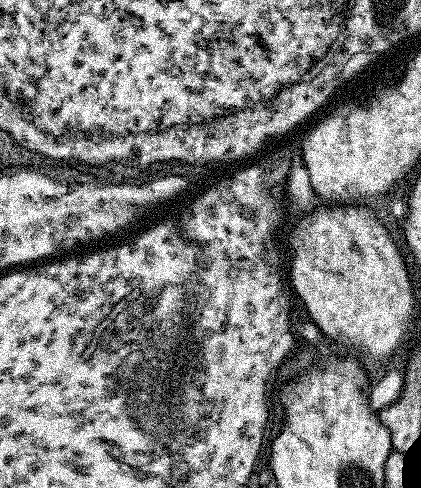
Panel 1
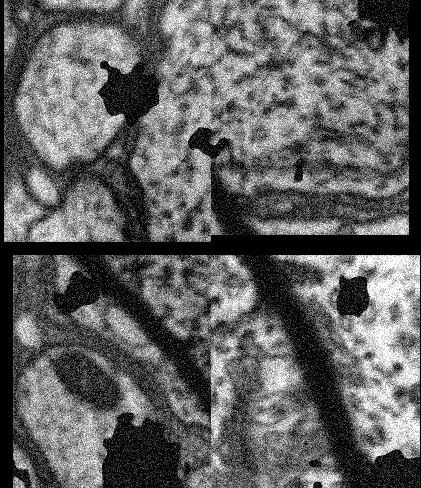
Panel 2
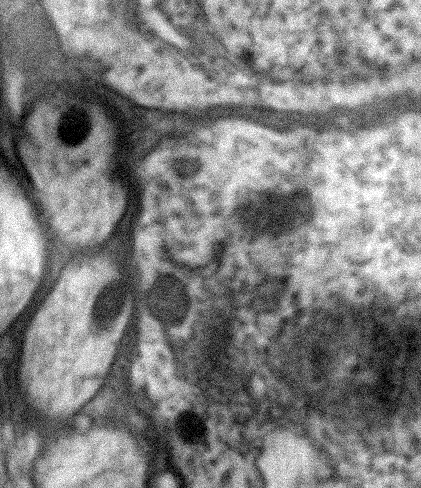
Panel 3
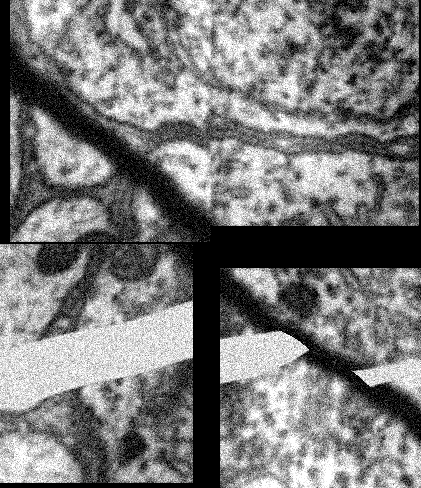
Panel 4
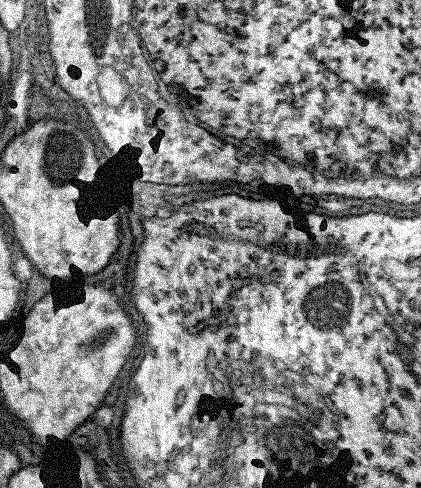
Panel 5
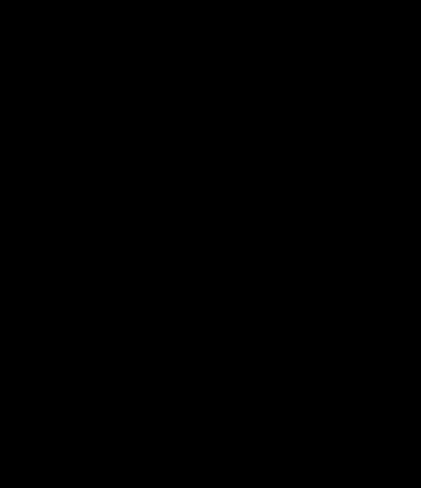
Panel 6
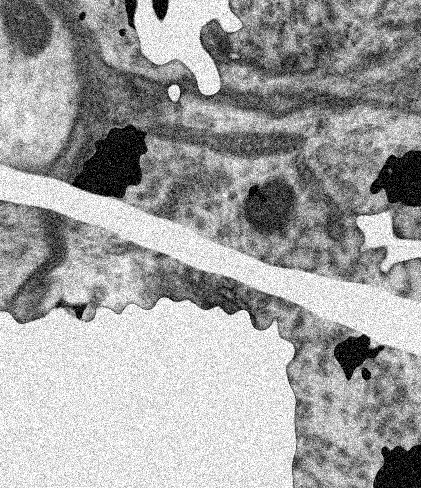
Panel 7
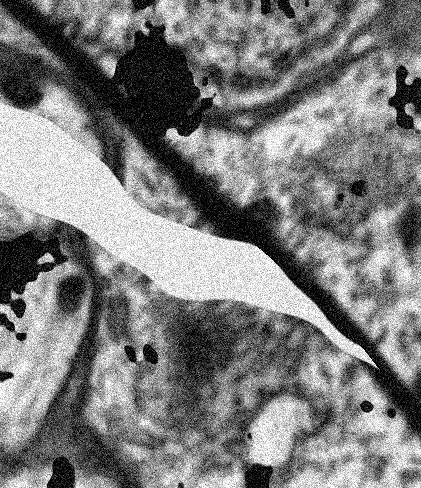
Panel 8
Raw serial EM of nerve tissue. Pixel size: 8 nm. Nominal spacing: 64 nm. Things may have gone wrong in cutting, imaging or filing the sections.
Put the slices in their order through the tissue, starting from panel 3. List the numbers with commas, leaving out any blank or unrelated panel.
3, 4, 8, 5, 7, 2, 1

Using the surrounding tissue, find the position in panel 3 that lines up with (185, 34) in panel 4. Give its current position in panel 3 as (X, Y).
(214, 26)

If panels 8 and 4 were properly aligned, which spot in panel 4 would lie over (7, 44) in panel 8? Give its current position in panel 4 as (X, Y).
(48, 46)

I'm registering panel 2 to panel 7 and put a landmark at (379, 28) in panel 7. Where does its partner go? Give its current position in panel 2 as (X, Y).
(399, 113)

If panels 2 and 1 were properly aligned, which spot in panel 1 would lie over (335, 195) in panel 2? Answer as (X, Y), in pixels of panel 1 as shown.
(89, 156)

